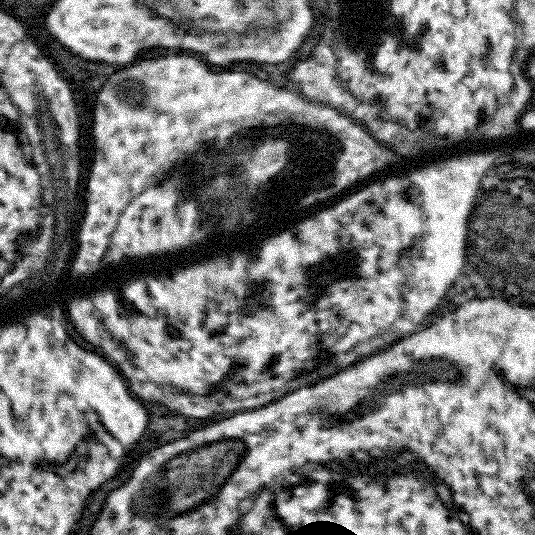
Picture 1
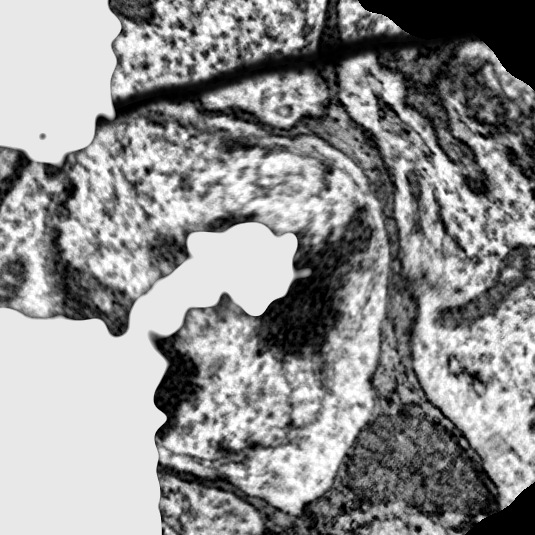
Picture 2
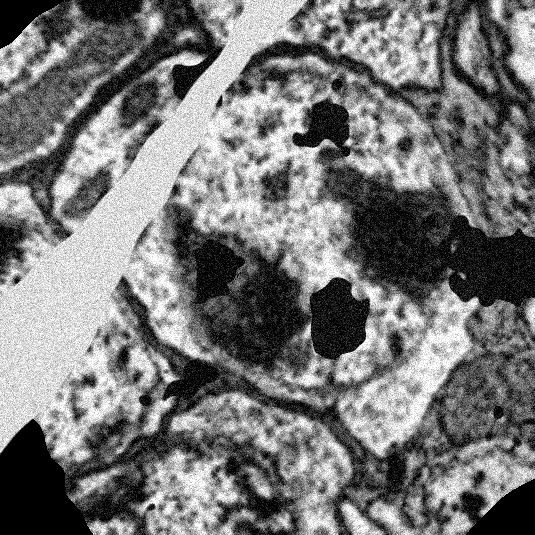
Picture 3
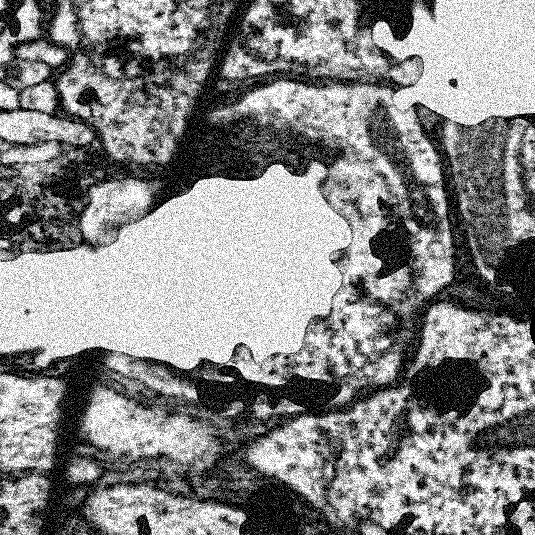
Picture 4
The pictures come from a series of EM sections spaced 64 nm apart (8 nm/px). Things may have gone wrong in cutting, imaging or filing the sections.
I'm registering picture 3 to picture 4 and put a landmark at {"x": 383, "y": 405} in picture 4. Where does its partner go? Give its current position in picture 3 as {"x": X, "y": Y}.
{"x": 340, "y": 49}

